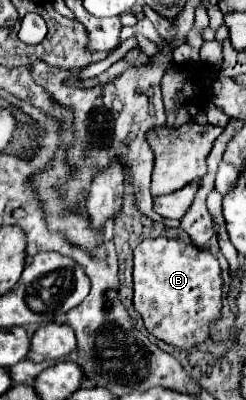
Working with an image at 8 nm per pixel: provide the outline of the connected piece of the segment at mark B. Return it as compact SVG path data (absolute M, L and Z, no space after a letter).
M157 237L141 241L133 255L133 305L151 335L189 349L209 335L209 323L219 317L223 279L219 261L195 245Z

